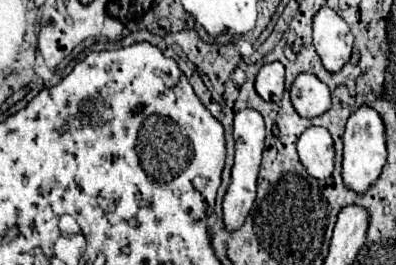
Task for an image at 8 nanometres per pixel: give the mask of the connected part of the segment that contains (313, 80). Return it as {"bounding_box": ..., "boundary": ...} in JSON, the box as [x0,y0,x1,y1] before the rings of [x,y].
{"bounding_box":[291,73,331,117],"boundary":[[[301,73],[291,87],[291,103],[301,117],[323,115],[331,107],[329,87],[311,73]]]}

